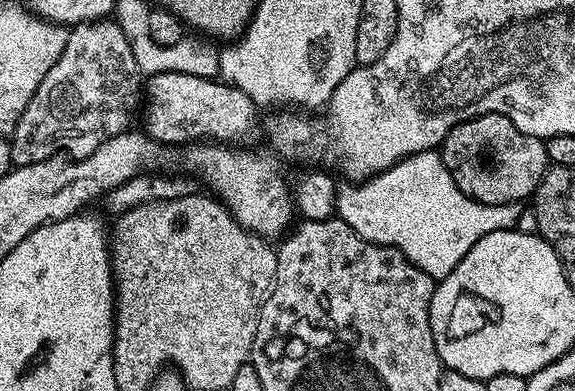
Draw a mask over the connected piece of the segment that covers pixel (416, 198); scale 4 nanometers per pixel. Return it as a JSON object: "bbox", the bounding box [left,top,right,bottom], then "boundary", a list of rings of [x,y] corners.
{"bbox":[335,150,524,281],"boundary":[[[437,150],[421,151],[401,159],[386,171],[361,181],[346,181],[335,193],[335,212],[364,241],[394,247],[428,277],[441,281],[464,261],[468,249],[488,233],[513,231],[524,208],[522,203],[488,205],[468,197],[452,181]]]}

